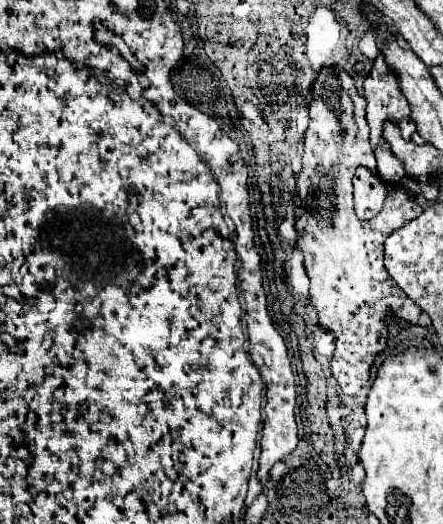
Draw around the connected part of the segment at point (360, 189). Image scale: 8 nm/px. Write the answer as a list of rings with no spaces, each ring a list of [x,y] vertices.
[[[358,167],[354,175],[354,209],[360,219],[372,219],[380,213],[386,199],[386,183],[378,173]]]

